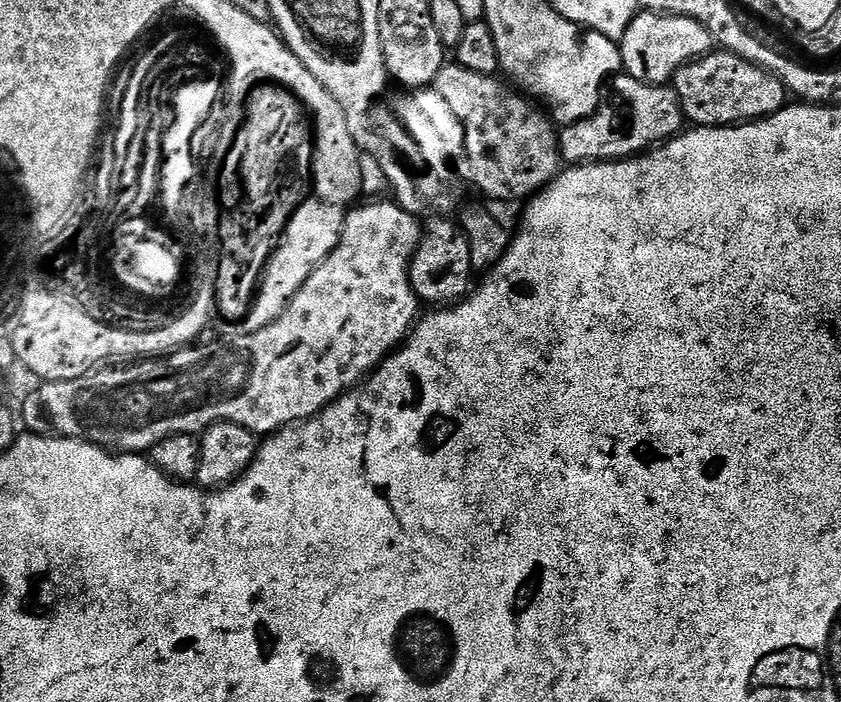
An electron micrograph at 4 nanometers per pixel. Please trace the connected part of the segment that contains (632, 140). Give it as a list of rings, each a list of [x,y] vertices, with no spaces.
[[[616,74],[593,116],[559,129],[560,155],[572,166],[601,160],[631,160],[679,136],[685,124],[675,87],[647,84],[627,74]]]

